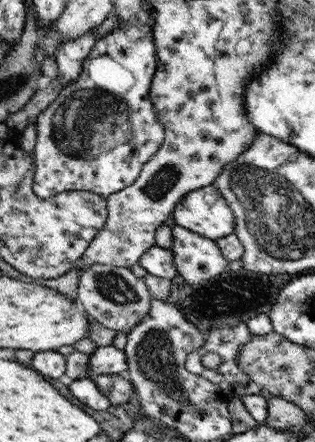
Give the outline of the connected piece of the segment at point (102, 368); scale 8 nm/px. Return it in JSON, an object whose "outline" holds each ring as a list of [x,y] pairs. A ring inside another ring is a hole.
{"outline":[[[98,346],[88,354],[90,378],[97,375],[125,375],[127,371],[125,355],[122,349],[109,346]]]}

